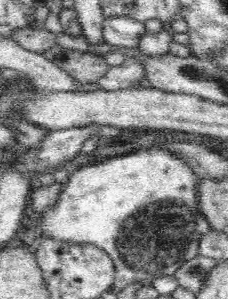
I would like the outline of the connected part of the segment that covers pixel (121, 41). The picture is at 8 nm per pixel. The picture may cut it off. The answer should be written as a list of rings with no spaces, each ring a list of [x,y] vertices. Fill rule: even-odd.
[[[126,16],[106,18],[104,21],[106,44],[111,45],[112,48],[119,48],[121,51],[138,48],[146,33],[144,22]]]

